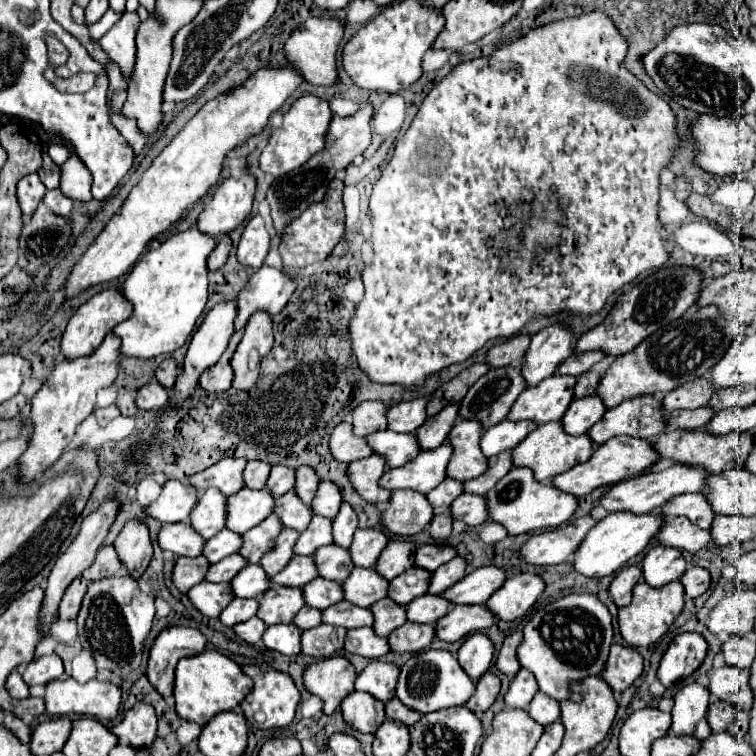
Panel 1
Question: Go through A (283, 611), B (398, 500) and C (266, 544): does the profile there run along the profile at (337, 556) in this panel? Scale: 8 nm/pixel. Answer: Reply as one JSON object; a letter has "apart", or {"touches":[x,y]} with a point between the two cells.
{"A":"apart","B":"apart","C":"apart"}

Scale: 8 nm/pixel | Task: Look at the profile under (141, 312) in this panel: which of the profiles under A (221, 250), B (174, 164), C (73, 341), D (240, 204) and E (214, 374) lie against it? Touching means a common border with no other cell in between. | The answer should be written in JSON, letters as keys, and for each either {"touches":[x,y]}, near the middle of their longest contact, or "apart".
{"A":{"touches":[207,258]},"B":{"touches":[132,267]},"C":{"touches":[128,304]},"D":{"touches":[205,233]},"E":"apart"}

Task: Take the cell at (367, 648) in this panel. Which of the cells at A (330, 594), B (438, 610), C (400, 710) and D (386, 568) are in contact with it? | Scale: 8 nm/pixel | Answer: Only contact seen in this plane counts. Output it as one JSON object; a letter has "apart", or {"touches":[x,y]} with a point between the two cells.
{"A":"apart","B":"apart","C":"apart","D":"apart"}

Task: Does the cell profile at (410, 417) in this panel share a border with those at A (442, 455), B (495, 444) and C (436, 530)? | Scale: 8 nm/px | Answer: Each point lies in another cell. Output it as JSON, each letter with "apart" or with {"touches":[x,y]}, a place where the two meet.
{"A":"apart","B":"apart","C":"apart"}

